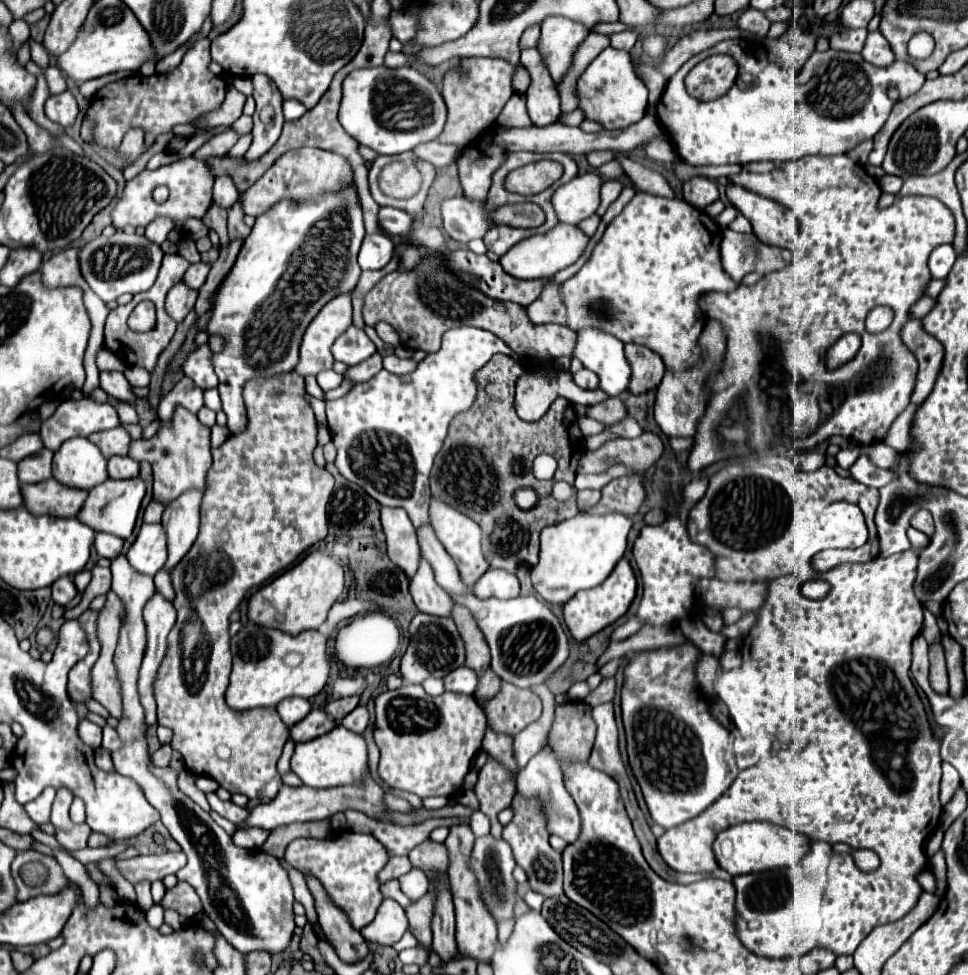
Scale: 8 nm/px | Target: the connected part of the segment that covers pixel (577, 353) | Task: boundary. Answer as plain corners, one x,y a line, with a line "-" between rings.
582,328
576,332
574,358
578,358
584,368
592,370
600,378
600,388
608,396
620,396
628,388
630,368
624,356
624,344
598,328

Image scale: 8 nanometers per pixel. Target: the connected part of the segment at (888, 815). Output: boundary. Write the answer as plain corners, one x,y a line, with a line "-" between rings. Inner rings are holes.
848,502
828,504
818,514
818,520
808,526
806,534
790,532
790,540
786,562
798,563
798,572
770,582
768,598
758,612
758,622
742,642
746,646
742,666
732,672
720,672
714,680
716,694
728,706
733,725
740,733
752,733
754,739
760,738
761,744
769,744
769,755
756,766
740,771
734,784
700,816
666,830
658,838
658,850
664,862
676,872
714,872
718,862
712,842
718,832
754,820
786,826
812,840
826,840
830,844
846,842
852,848
874,850
880,854
880,866
874,872
858,870
854,858
836,856
838,870
834,866
830,872
826,902
804,902
804,912
816,904
816,928
808,952
820,947
836,956
852,956
872,928
896,922
916,906
923,891
916,878
928,868
924,840
934,832
942,812
938,800
940,746
932,736
924,706
908,676
912,638
920,633
923,622
922,603
912,592
918,552
904,550
886,558
877,556
870,562
842,564
824,574
812,572
812,556
820,550
854,548
855,541
862,546
868,540
862,510
-
836,537
848,538
834,540
834,546
825,544
830,539
838,539
-
812,578
830,582
832,590
824,600
802,596
800,586

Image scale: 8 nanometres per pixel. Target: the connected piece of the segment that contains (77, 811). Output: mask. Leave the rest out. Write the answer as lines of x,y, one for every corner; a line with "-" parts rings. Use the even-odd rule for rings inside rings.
74,798
72,806
70,806
70,818
76,824
82,824
84,822
84,802
80,798

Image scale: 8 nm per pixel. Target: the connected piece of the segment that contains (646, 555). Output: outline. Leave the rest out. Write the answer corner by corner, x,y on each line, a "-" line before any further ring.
678,516
668,518
660,526
644,526
634,542
632,554
644,584
644,596
638,608
638,616
646,624
670,624
692,614
694,582
700,576
716,576
712,554
704,546
698,546
688,538
686,526

